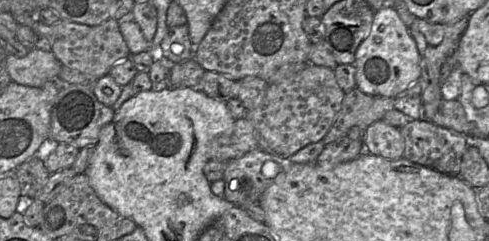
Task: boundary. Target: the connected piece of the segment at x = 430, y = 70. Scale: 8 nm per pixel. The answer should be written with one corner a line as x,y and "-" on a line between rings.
463,17
454,24
434,24
416,18
409,26
409,32
414,38
421,57
421,80
423,82
422,94
423,116
431,121
442,101
441,69
446,59
457,49
457,45
465,32
469,17

